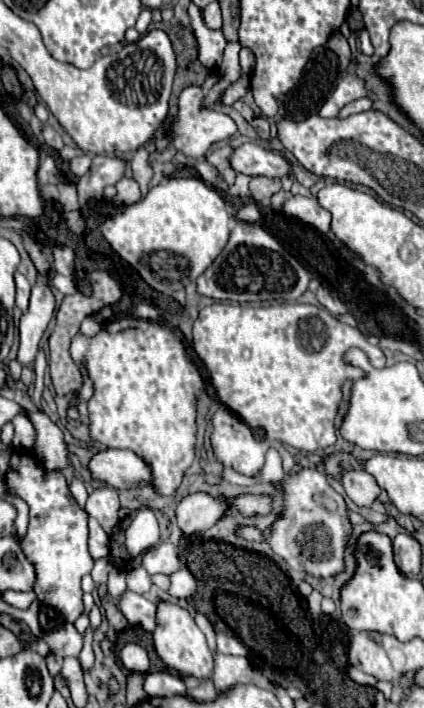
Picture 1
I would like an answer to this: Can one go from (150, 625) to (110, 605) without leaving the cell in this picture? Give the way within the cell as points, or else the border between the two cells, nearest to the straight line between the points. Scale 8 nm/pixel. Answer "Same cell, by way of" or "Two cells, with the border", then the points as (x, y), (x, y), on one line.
Two cells, with the border (117, 600), (120, 611), (122, 611), (122, 613), (126, 616), (126, 619), (128, 619), (130, 628)

